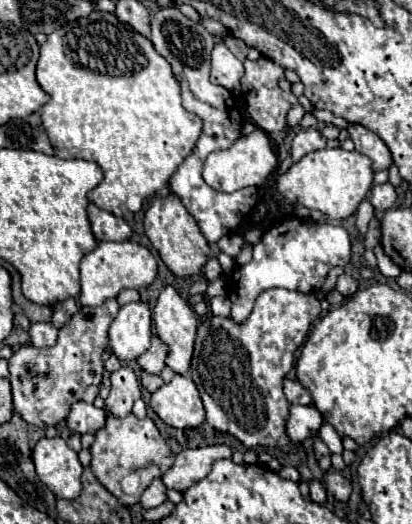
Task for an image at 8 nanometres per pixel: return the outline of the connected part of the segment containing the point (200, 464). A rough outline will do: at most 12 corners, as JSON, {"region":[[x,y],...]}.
{"region":[[225,444],[183,450],[163,474],[167,488],[183,492],[231,458]]}

